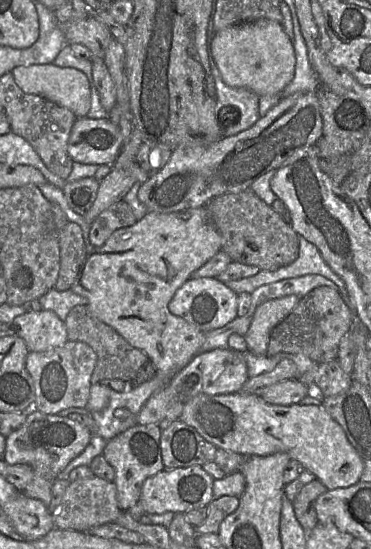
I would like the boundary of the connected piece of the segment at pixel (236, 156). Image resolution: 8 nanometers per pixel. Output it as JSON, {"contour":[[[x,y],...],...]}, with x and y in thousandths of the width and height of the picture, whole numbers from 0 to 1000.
{"contour":[[[846,168],[798,169],[760,179],[674,233],[555,266],[482,266],[447,301],[380,335],[369,357],[399,386],[461,388],[553,375],[571,361],[674,344],[674,337],[728,310],[755,306],[787,282],[852,268],[868,246],[868,211]]]}

